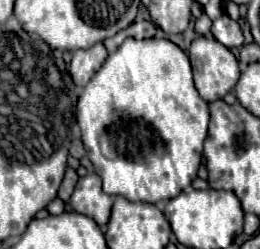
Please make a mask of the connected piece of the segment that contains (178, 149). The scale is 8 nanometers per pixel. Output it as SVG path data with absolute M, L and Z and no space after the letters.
M126 38L84 86L76 110L86 156L102 178L104 192L146 204L174 198L192 186L208 118L208 102L194 88L186 52L166 38Z

